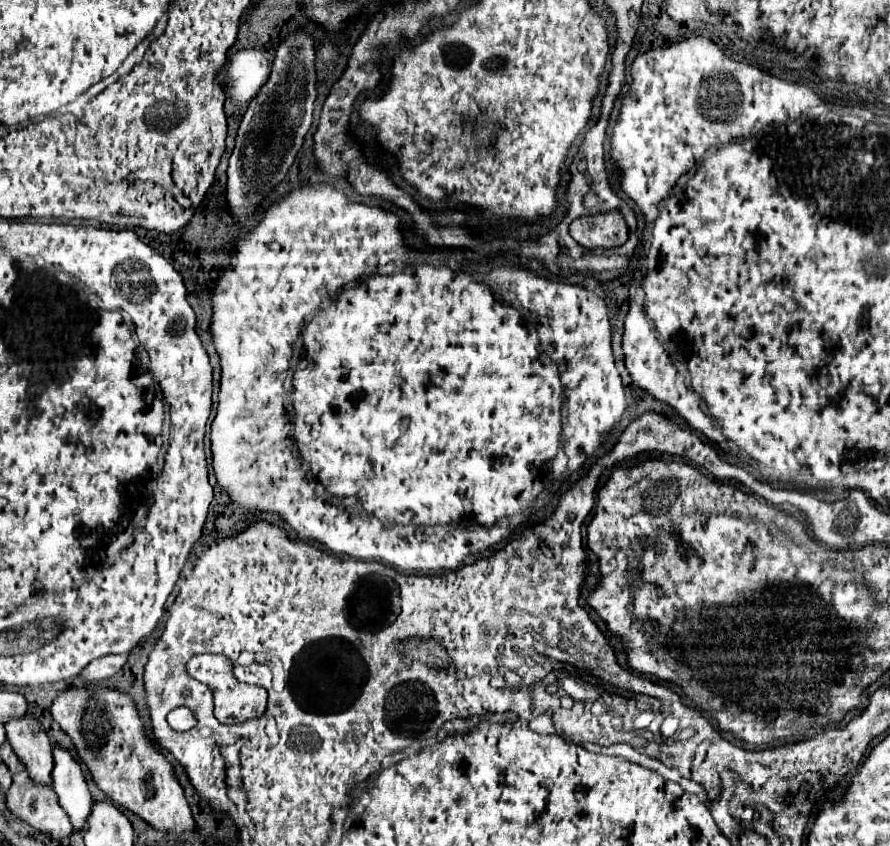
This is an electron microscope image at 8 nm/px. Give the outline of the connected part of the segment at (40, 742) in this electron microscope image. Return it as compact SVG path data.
M26 714L18 716L18 720L8 720L4 728L6 740L26 764L30 778L36 784L52 786L52 744L40 720L32 714Z

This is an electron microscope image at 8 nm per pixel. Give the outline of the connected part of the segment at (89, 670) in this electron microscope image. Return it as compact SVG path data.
M130 652L126 654L110 654L110 656L102 656L98 660L92 660L84 670L82 670L82 678L86 682L100 682L106 680L110 676L114 676L128 660Z

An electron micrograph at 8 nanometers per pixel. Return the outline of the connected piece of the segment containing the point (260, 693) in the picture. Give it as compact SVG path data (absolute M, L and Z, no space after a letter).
M198 654L192 656L186 664L188 676L206 682L212 688L214 696L214 715L220 724L236 724L244 722L250 718L262 716L268 704L268 694L260 686L250 686L250 684L240 684L233 675L233 664L223 655Z

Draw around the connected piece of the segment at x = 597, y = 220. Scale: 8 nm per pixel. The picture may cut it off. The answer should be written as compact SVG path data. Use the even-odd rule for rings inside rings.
M610 210L574 220L570 234L586 248L616 248L628 240L628 226L622 212Z

